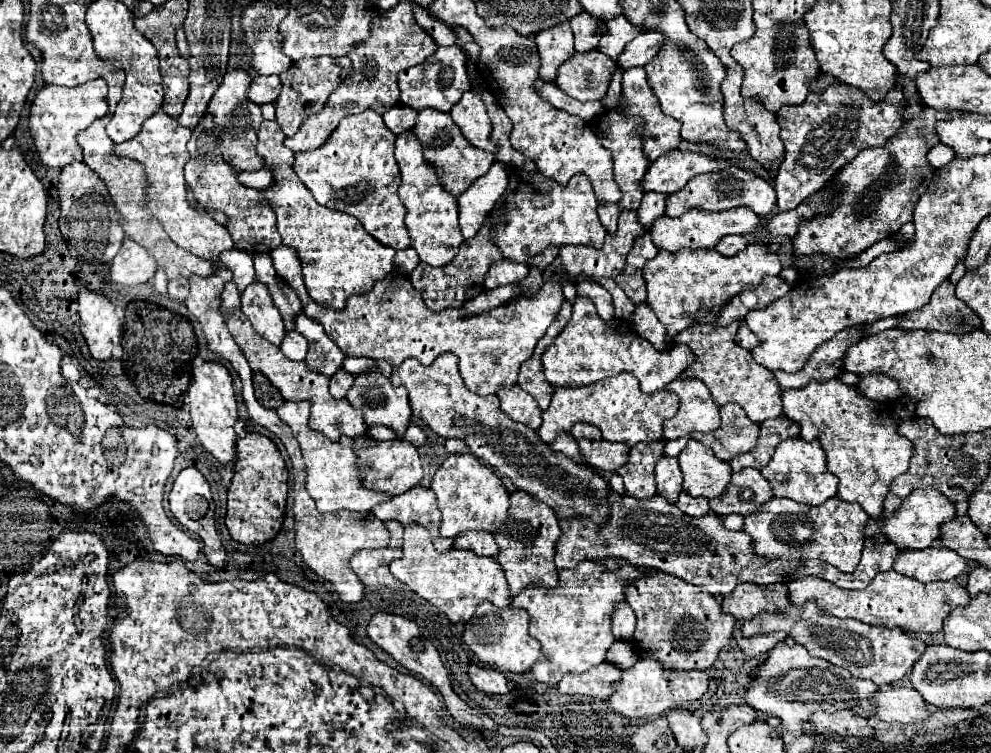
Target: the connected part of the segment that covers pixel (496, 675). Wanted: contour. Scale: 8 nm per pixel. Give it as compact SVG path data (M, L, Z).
M469 663L469 671L467 673L469 673L473 685L483 693L501 695L501 693L509 691L509 681L497 669L485 669L485 667L479 667L477 663Z

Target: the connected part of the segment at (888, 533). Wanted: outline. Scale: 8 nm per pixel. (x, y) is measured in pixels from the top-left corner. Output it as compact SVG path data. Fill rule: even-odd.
M917 489L913 491L901 505L901 509L891 519L869 519L865 527L865 537L871 537L873 533L883 533L891 543L895 543L899 549L925 549L931 547L933 539L939 537L939 523L947 523L947 519L955 517L955 505L945 497L939 495L935 489Z

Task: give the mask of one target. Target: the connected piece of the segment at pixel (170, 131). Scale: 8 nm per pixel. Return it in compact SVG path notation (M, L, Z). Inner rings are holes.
M157 111L147 119L139 131L139 135L127 143L115 145L115 153L119 157L131 157L139 163L145 165L147 177L149 177L149 189L147 189L147 211L149 215L155 215L161 225L165 227L167 235L183 249L189 253L209 259L213 263L219 263L219 255L223 251L235 249L235 243L229 235L229 231L215 223L209 213L201 213L195 207L189 205L187 201L187 183L183 177L183 167L189 161L189 151L187 151L187 141L191 139L191 129L189 127L179 127L175 119L171 119L165 111Z

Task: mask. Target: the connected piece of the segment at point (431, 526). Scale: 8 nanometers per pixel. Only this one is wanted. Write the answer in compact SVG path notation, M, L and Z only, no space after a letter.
M415 485L411 491L393 497L387 503L381 503L379 507L373 509L373 515L379 517L381 521L389 521L389 519L397 519L401 525L407 523L419 523L425 529L429 529L433 545L437 549L451 549L453 539L445 539L439 535L439 509L435 505L435 493L427 487Z

